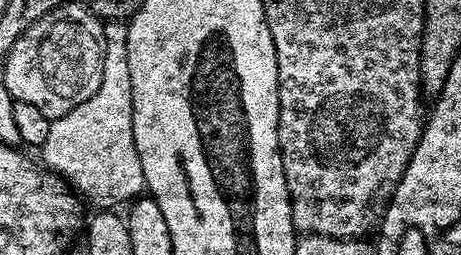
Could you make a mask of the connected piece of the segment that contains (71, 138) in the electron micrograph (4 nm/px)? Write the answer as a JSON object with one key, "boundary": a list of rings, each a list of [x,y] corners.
{"boundary":[[[111,19],[103,22],[104,27],[104,62],[102,63],[102,83],[98,83],[98,91],[86,99],[86,103],[78,103],[74,111],[70,111],[61,117],[53,117],[50,120],[50,131],[46,135],[46,143],[38,147],[38,153],[44,156],[43,164],[53,173],[59,173],[69,186],[77,194],[88,197],[101,197],[104,201],[124,201],[131,202],[133,199],[141,196],[145,192],[146,186],[144,176],[142,175],[142,159],[138,159],[138,147],[134,143],[134,99],[132,98],[132,88],[130,87],[130,59],[128,58],[128,27],[124,21],[113,21]]]}

